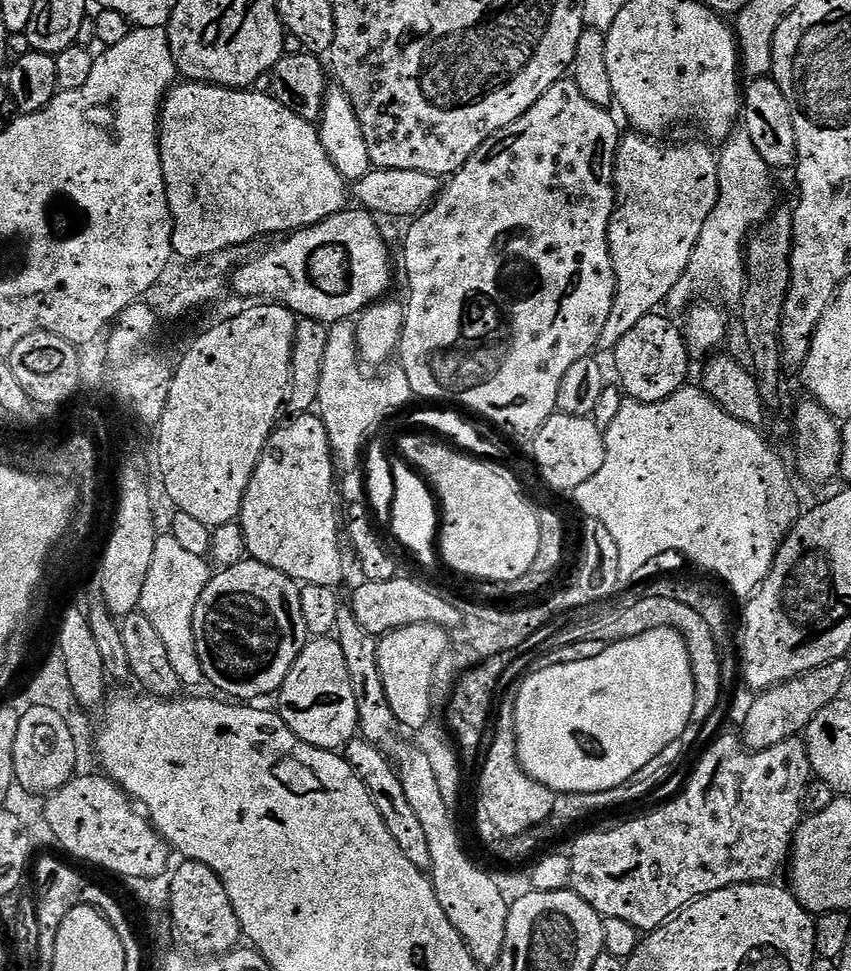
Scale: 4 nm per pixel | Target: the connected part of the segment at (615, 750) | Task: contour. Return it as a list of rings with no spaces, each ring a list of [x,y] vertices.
[[[672,628],[650,630],[646,634],[638,634],[634,638],[626,638],[604,647],[602,654],[594,658],[586,658],[582,662],[566,662],[565,664],[549,664],[541,667],[541,672],[528,676],[520,693],[514,696],[516,701],[516,737],[518,738],[518,758],[520,764],[538,782],[542,782],[547,788],[557,794],[575,794],[577,792],[601,792],[602,790],[614,790],[614,786],[622,786],[642,766],[650,766],[655,760],[660,759],[662,750],[670,746],[684,733],[689,731],[696,715],[696,694],[694,682],[694,670],[688,653],[688,641],[684,640],[682,634],[675,632]]]

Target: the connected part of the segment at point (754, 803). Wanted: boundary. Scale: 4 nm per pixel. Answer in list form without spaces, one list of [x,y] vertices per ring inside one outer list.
[[[717,735],[716,739],[703,749],[704,757],[701,758],[700,765],[693,770],[692,777],[689,778],[688,785],[684,788],[684,793],[677,800],[662,805],[657,812],[652,812],[649,816],[640,816],[637,820],[628,820],[625,824],[618,825],[617,828],[604,828],[601,832],[584,832],[573,842],[572,849],[570,849],[572,857],[571,891],[579,894],[586,902],[590,902],[590,906],[594,906],[596,913],[603,916],[605,920],[620,918],[636,928],[640,934],[647,934],[668,923],[682,909],[706,894],[729,888],[731,884],[772,882],[777,879],[776,875],[783,868],[785,871],[792,854],[792,841],[796,831],[800,829],[800,821],[806,815],[804,799],[808,793],[808,785],[814,779],[810,758],[808,757],[808,748],[803,739],[793,738],[778,742],[766,749],[749,750],[744,747],[743,739],[739,735],[724,735]]]

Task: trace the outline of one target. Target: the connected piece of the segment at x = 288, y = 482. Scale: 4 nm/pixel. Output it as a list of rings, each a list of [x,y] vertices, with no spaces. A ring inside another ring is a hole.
[[[296,414],[291,418],[293,420],[285,428],[284,425],[277,427],[268,439],[262,458],[250,478],[238,522],[246,534],[246,546],[251,559],[286,574],[301,585],[336,588],[344,580],[344,552],[340,549],[342,508],[338,503],[338,467],[326,426],[319,415]]]

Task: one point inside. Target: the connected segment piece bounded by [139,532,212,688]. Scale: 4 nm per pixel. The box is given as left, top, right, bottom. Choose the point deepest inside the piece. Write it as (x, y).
(176, 578)

